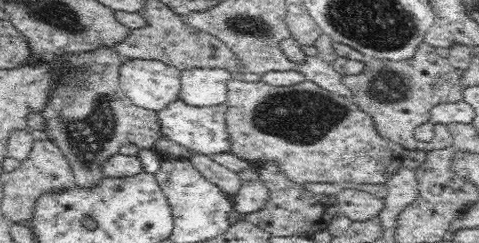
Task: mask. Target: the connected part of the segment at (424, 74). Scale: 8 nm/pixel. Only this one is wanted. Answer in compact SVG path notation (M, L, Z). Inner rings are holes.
M421 42L409 60L367 59L363 73L349 75L344 78L344 82L352 91L351 98L355 105L373 117L379 135L409 149L430 152L451 147L452 135L448 127L446 124L434 124L431 141L419 141L415 137L415 129L431 122L430 110L433 107L448 103L449 99L452 103L463 100L460 78L455 70L448 59L440 57L434 48ZM441 91L447 95L439 95Z

